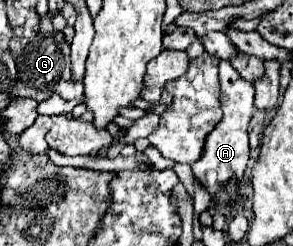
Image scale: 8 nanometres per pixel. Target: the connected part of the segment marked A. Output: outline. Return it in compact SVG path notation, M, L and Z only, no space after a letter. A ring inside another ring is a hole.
M229 62L219 64L219 78L221 78L221 92L223 92L223 118L215 126L215 130L211 130L211 134L207 134L207 142L203 146L203 158L199 158L199 162L195 162L191 166L199 184L211 194L211 204L207 206L207 212L213 218L213 228L215 230L225 228L225 216L215 210L217 208L217 194L227 188L229 180L239 182L243 172L245 172L245 166L247 166L247 160L249 160L247 124L249 124L251 116L255 114L255 104L253 104L255 88L253 88L253 84L243 80L239 76L239 72Z

